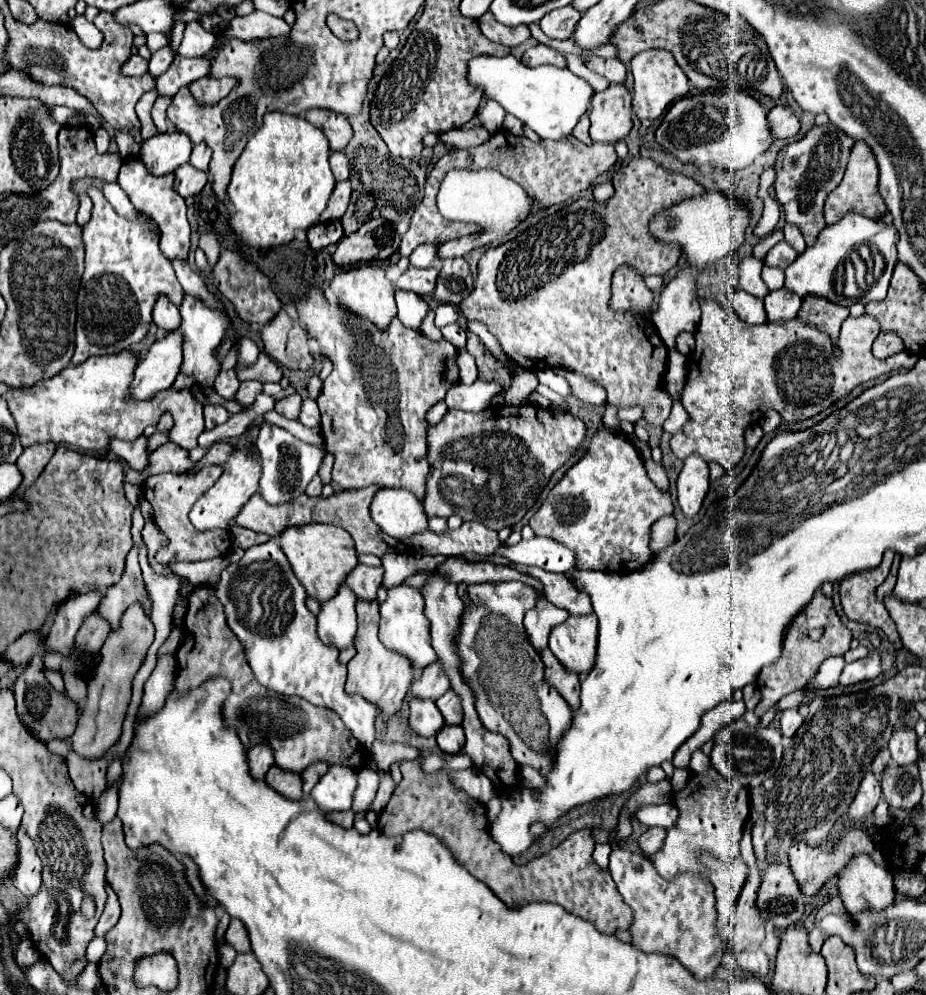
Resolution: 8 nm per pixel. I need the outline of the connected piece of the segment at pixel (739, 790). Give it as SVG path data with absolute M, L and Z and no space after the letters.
M710 765L704 773L690 773L684 789L672 793L672 803L680 813L676 825L666 831L662 847L650 857L664 879L672 879L684 871L706 873L706 867L696 859L702 851L712 853L720 861L730 861L740 855L740 839L750 815L750 801L744 785L738 781L724 781Z

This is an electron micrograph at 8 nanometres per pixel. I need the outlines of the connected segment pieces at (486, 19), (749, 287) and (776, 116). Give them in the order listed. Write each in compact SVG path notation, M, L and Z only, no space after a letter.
M488 11L486 15L482 15L482 17L478 19L478 23L480 23L482 33L484 33L490 41L502 43L502 45L506 45L506 47L516 47L516 45L524 43L526 39L530 39L530 29L528 29L528 25L518 25L518 27L502 25L502 23L498 23L498 21L492 17L490 11Z
M744 257L738 265L738 289L758 297L758 299L764 299L768 295L768 287L764 285L762 277L760 277L760 271L762 271L762 261L754 259L754 257Z
M776 105L770 113L768 113L768 121L770 121L770 129L774 133L774 137L784 139L784 137L794 137L800 131L800 121L798 117L792 113L790 107L782 107Z

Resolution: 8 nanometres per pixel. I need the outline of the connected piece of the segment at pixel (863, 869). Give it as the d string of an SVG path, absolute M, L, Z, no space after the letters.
M858 853L838 875L838 895L848 913L862 909L884 909L894 903L896 889L892 873L874 863L870 855Z

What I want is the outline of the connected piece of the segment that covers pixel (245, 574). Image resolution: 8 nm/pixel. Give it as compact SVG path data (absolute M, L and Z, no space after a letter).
M270 539L262 545L254 545L246 551L242 561L230 563L220 575L220 583L216 587L216 597L224 605L228 627L236 633L236 637L244 645L248 663L260 685L264 685L276 693L282 693L282 695L304 697L312 705L328 707L328 709L336 711L340 715L340 719L344 721L344 725L352 731L352 735L364 747L368 747L368 749L372 747L374 735L376 735L374 721L376 721L378 709L364 697L352 696L344 691L346 665L342 665L338 661L340 651L336 647L332 647L332 645L328 647L320 641L320 637L316 633L316 615L312 615L306 607L306 597L308 597L306 589L300 585L300 581L292 573L292 567L290 567L286 555L282 553L278 539Z

